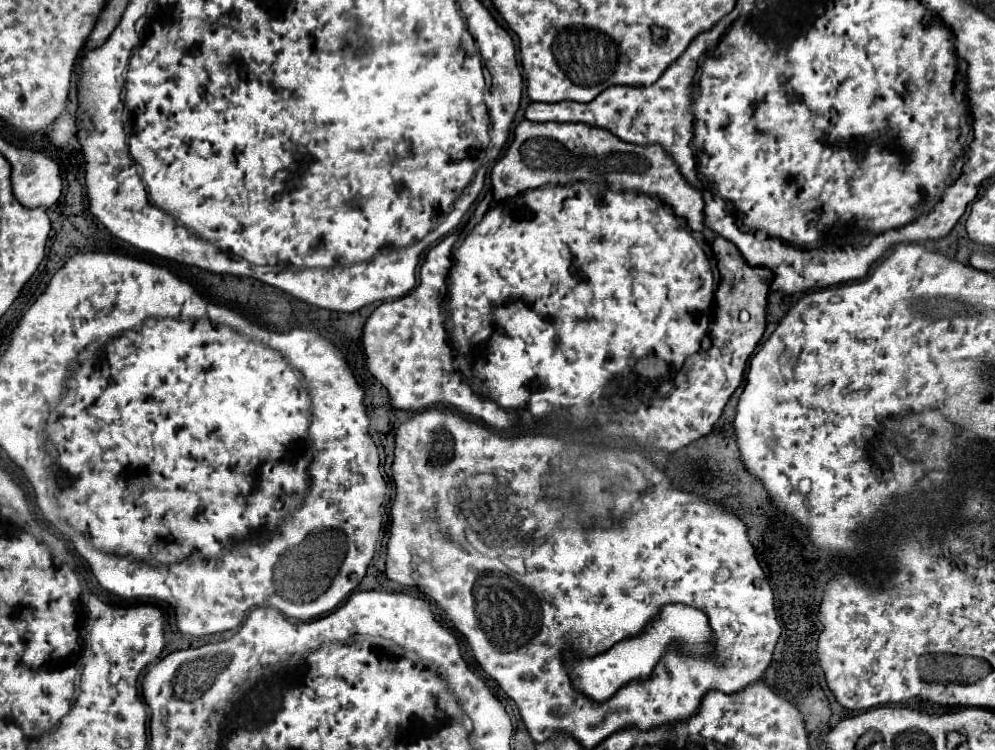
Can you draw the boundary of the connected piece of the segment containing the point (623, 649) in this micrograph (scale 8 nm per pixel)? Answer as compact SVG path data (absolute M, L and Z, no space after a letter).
M666 605L662 607L660 615L644 629L638 637L626 639L616 643L610 651L600 653L596 657L578 657L574 653L566 653L566 659L570 663L570 677L578 691L588 695L590 699L602 703L608 697L612 697L622 685L626 685L632 679L646 679L654 671L654 663L662 657L662 653L672 645L680 643L680 651L686 653L698 653L706 655L712 653L712 629L708 625L708 617L694 607L686 605Z

